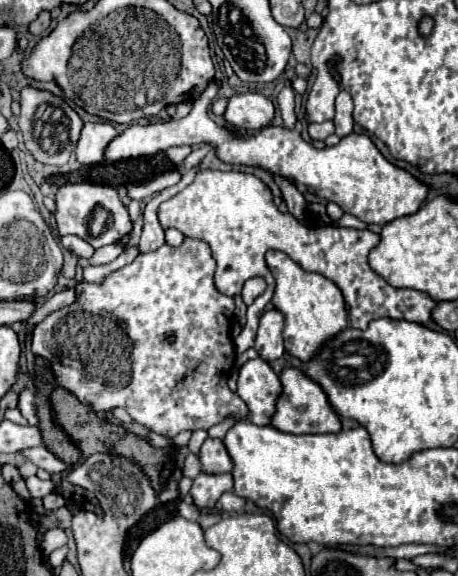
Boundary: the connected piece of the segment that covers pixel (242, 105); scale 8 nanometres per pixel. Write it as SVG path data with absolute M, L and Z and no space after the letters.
M256 92L236 94L228 100L224 118L228 124L240 126L246 132L258 132L272 124L274 104L266 96Z

